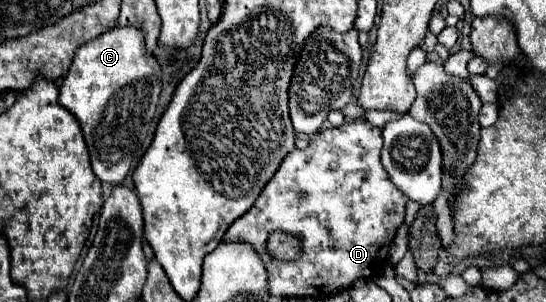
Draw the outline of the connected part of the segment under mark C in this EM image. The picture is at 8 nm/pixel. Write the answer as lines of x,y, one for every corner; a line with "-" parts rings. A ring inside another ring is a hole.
137,26
111,28
79,46
75,52
59,88
59,104
71,110
79,120
87,140
91,166
101,182
122,183
126,177
119,176
127,176
127,160
131,164
133,154
145,152
145,140
155,116
159,92
161,64
157,56
147,52
145,32

